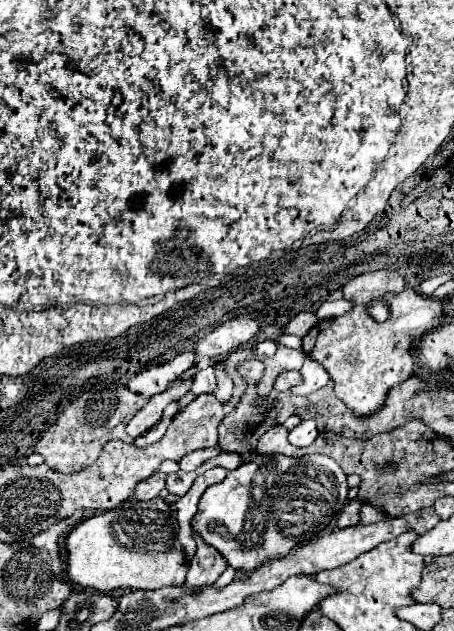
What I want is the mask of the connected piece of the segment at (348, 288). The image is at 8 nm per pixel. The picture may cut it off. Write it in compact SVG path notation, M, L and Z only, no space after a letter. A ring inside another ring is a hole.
M379 269L357 275L343 285L343 297L353 303L367 303L381 293L395 293L403 289L403 277L393 269Z

